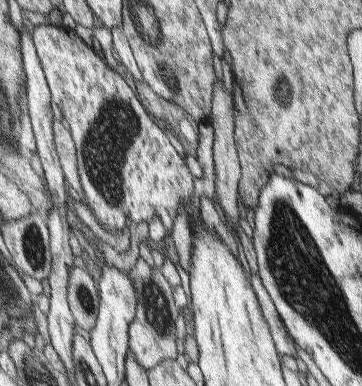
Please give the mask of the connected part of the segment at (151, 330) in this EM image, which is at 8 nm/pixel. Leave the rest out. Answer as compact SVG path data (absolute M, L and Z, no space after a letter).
M138 258L136 267L130 274L134 287L138 292L138 307L136 319L130 325L130 352L136 355L140 365L144 369L156 369L166 359L174 359L178 353L178 342L176 337L176 315L180 317L181 309L176 305L172 297L173 287L168 283L168 279L162 275L160 269L150 267L142 258Z

